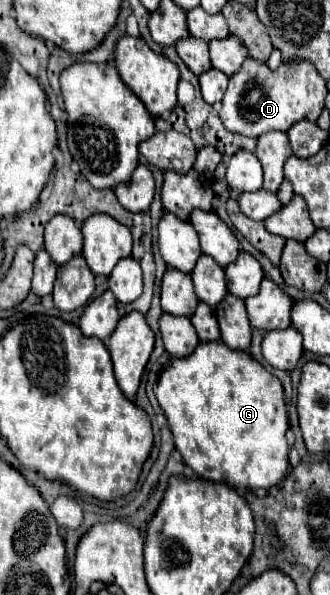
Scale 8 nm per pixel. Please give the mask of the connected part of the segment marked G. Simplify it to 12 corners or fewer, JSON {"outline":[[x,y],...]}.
{"outline":[[221,341],[155,395],[201,479],[271,489],[289,467],[283,385]]}

